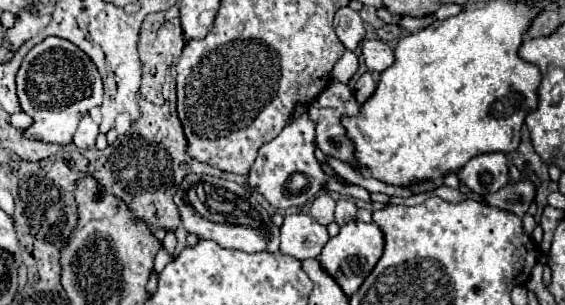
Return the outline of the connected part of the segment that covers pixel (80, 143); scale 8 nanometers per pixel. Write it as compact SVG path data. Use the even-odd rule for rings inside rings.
M84 115L78 125L78 131L74 135L74 145L78 149L90 149L90 147L94 147L96 137L98 137L98 125L92 121L90 115Z

